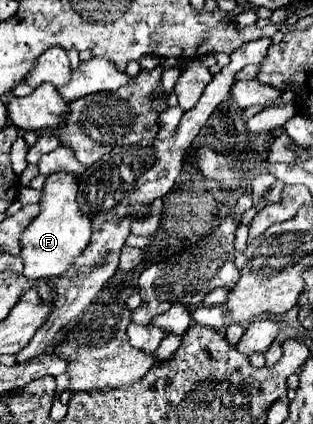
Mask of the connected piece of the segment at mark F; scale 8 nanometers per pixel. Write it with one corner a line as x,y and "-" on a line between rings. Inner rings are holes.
52,173
46,177
40,213
20,235
20,259
24,263
26,279
48,279
62,275
74,257
78,257
90,243
90,217
84,215
76,205
78,177
74,173

